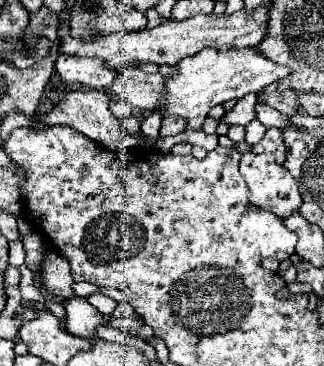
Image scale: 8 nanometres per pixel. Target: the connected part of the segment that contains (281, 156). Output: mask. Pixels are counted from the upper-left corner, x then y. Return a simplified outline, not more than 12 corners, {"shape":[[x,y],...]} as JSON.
{"shape":[[269,128],[253,148],[255,154],[271,152],[285,162],[287,146],[277,128]]}

